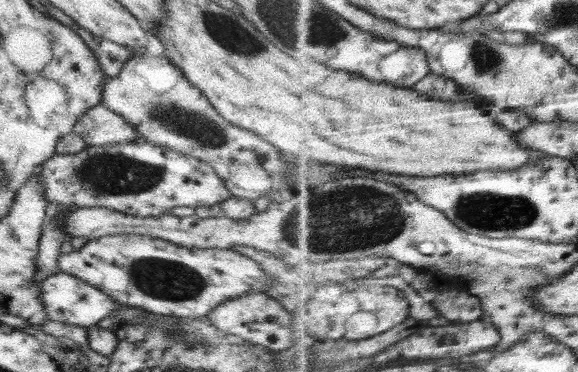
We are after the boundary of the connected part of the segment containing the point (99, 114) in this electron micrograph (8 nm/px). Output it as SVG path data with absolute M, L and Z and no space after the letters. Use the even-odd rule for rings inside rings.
M102 103L88 109L73 125L73 131L82 136L88 146L142 141L136 126Z

